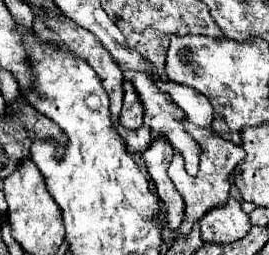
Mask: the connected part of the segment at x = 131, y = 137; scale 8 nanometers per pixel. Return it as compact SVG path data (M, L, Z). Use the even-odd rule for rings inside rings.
M145 124L141 128L137 128L137 130L119 128L119 132L121 132L121 136L125 136L127 146L133 146L133 154L141 154L143 150L147 150L149 148L149 142L153 140L151 130Z

